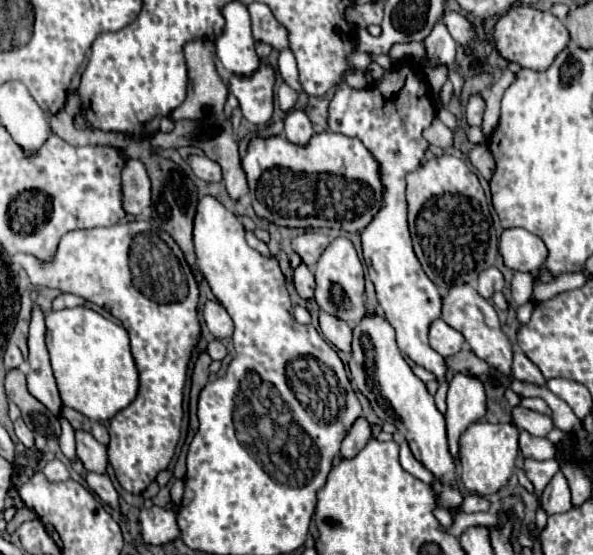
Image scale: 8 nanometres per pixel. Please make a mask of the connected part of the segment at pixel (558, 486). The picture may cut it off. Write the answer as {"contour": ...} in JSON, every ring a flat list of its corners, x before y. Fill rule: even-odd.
{"contour":[[561,471,551,479,551,483,547,485,547,489,541,495,541,507,545,509,547,515,553,513,565,513,571,509,571,493,567,487,565,477,561,475]]}

